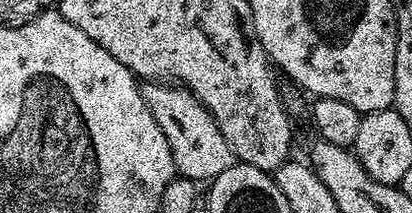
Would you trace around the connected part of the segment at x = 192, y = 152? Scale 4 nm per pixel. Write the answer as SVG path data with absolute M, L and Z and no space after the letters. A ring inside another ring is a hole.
M148 81L143 84L142 90L150 113L154 113L154 121L158 121L158 129L166 133L174 165L183 178L211 181L237 162L230 145L226 145L226 137L222 137L222 129L218 129L214 117L210 117L210 113L187 87L169 85L164 81Z

